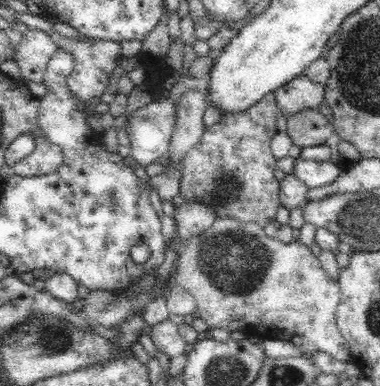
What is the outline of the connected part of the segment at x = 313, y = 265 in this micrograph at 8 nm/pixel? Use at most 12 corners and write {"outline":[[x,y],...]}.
{"outline":[[222,217],[175,282],[208,329],[351,362],[339,283],[300,241]]}

